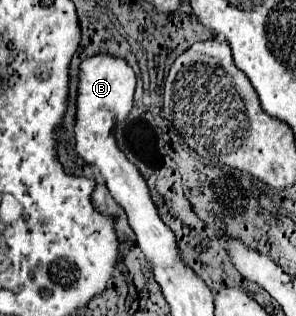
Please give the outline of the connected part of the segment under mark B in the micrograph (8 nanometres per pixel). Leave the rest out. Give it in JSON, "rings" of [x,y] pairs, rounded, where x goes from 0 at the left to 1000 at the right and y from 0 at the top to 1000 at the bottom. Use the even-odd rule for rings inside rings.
{"rings":[[[321,174],[274,199],[267,307],[260,307],[260,396],[253,396],[260,465],[253,472],[294,516],[321,522],[334,535],[334,547],[348,554],[382,630],[422,661],[422,674],[436,687],[436,712],[449,718],[449,731],[463,744],[463,769],[470,769],[476,794],[490,801],[490,813],[510,832],[537,832],[537,845],[598,845],[605,832],[625,839],[618,801],[591,763],[591,737],[544,699],[490,560],[429,503],[429,491],[402,472],[395,440],[382,427],[395,370],[429,370],[443,358],[456,263],[463,263],[456,225],[402,180]]]}

